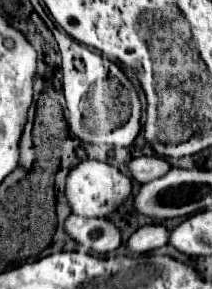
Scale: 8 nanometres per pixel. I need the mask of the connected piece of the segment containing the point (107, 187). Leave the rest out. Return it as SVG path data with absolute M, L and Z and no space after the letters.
M85 160L73 172L69 172L67 180L67 200L71 204L73 214L81 216L107 216L113 210L117 210L133 190L133 180L119 168L99 162L99 160Z

